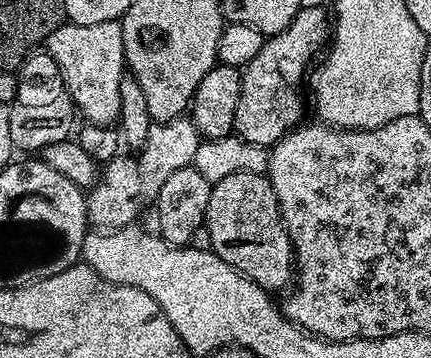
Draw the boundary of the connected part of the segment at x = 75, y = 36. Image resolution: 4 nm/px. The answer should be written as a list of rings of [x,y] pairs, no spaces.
[[[120,20],[107,23],[87,23],[60,25],[47,42],[47,51],[55,59],[59,71],[65,80],[67,91],[71,95],[76,112],[85,116],[90,125],[112,126],[119,118],[119,83],[127,75],[125,48],[123,47],[123,31]]]

